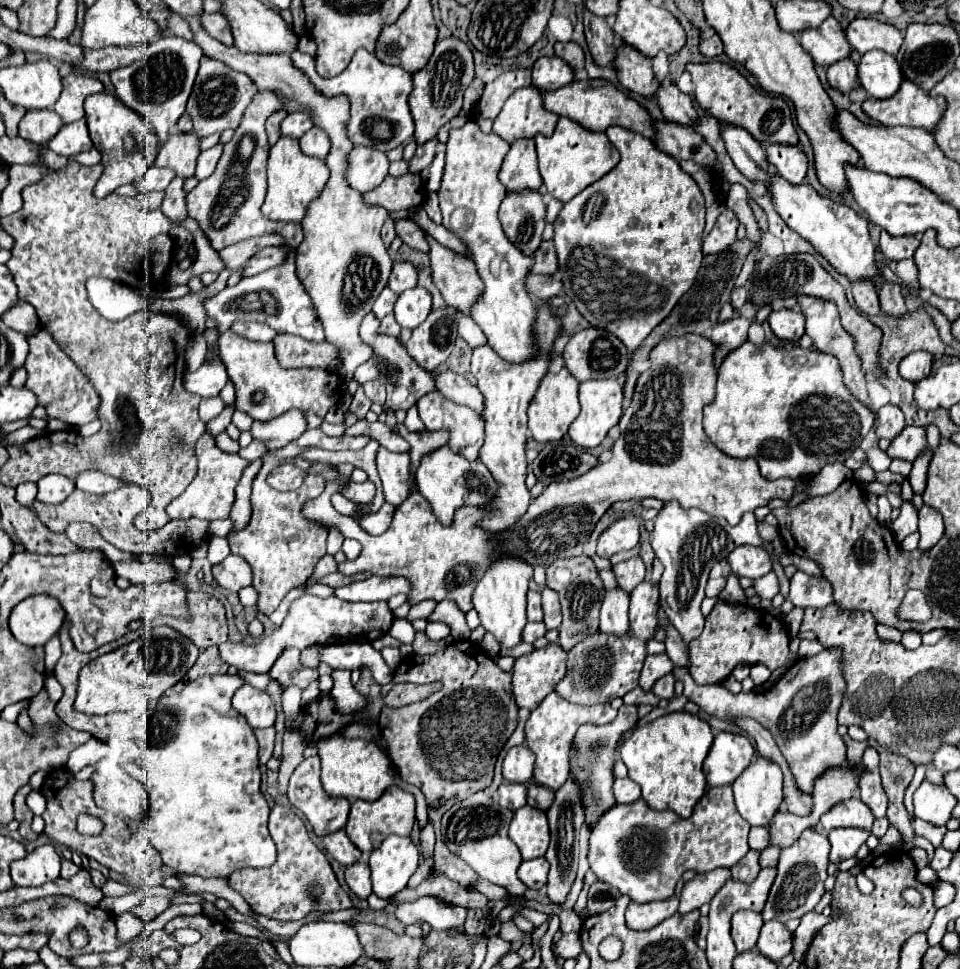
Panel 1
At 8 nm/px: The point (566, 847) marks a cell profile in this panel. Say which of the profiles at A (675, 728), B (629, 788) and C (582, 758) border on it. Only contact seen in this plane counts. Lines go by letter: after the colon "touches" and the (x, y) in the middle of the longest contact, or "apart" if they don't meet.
A: apart
B: apart
C: touches (579, 797)

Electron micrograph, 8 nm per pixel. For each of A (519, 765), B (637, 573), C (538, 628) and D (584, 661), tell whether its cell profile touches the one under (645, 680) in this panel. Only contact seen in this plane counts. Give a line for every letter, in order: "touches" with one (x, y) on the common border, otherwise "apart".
A: apart
B: apart
C: apart
D: touches (640, 670)

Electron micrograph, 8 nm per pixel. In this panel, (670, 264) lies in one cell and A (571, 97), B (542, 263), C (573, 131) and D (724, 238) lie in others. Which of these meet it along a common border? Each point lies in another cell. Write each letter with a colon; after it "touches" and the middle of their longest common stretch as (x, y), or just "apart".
A: touches (628, 130)
B: touches (555, 253)
C: touches (606, 173)
D: touches (702, 245)

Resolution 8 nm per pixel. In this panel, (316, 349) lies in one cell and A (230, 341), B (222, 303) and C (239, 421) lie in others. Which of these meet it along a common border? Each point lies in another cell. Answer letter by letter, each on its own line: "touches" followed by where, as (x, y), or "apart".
A: touches (293, 367)
B: touches (301, 337)
C: apart

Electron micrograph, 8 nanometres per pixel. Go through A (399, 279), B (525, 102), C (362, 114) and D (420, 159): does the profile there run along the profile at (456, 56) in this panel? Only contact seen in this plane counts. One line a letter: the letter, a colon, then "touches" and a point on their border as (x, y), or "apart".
A: apart
B: apart
C: touches (409, 107)
D: touches (427, 141)

